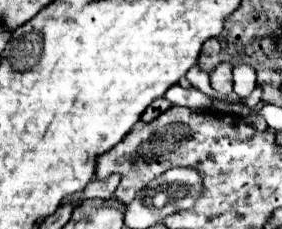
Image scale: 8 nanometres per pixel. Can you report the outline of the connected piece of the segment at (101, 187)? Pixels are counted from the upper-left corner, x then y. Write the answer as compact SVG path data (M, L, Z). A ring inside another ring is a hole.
M112 174L103 182L91 182L83 192L69 196L65 202L85 202L87 198L111 198L120 182L118 174Z

